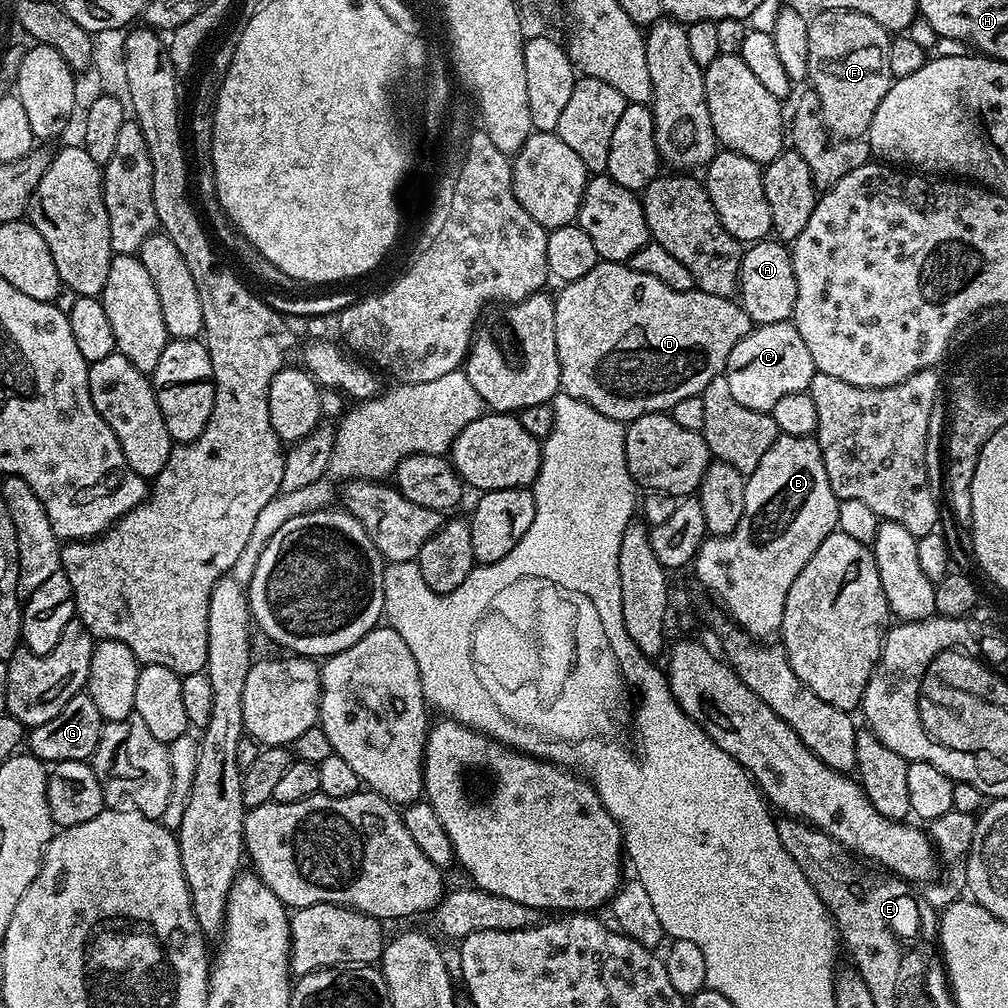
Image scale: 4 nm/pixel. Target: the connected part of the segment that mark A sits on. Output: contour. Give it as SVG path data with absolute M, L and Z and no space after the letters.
M776 238L749 243L744 248L744 257L740 259L738 303L746 310L753 325L782 324L791 321L797 298L798 282L794 278L791 251Z

